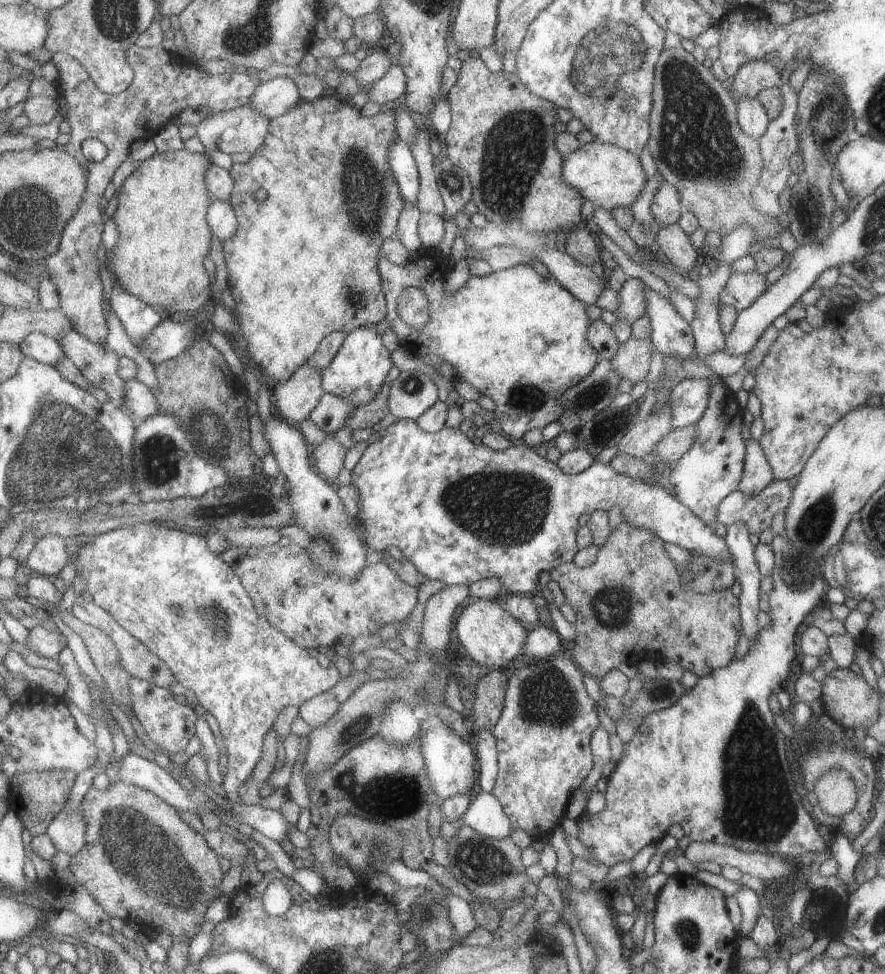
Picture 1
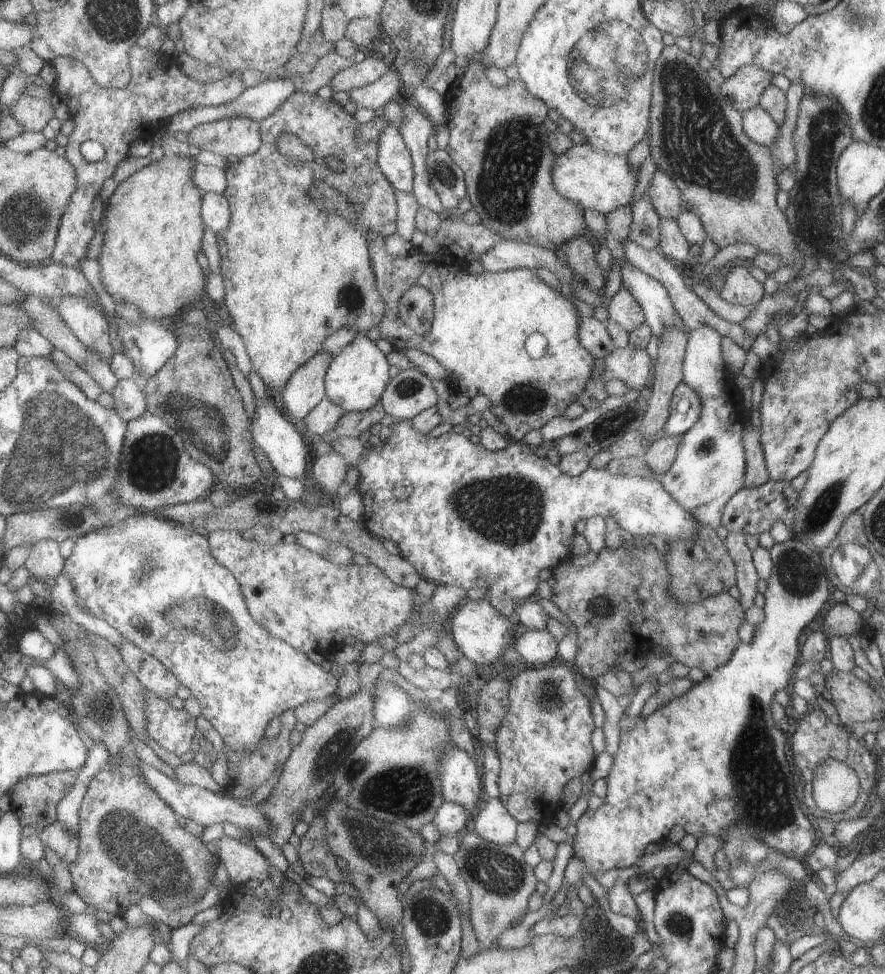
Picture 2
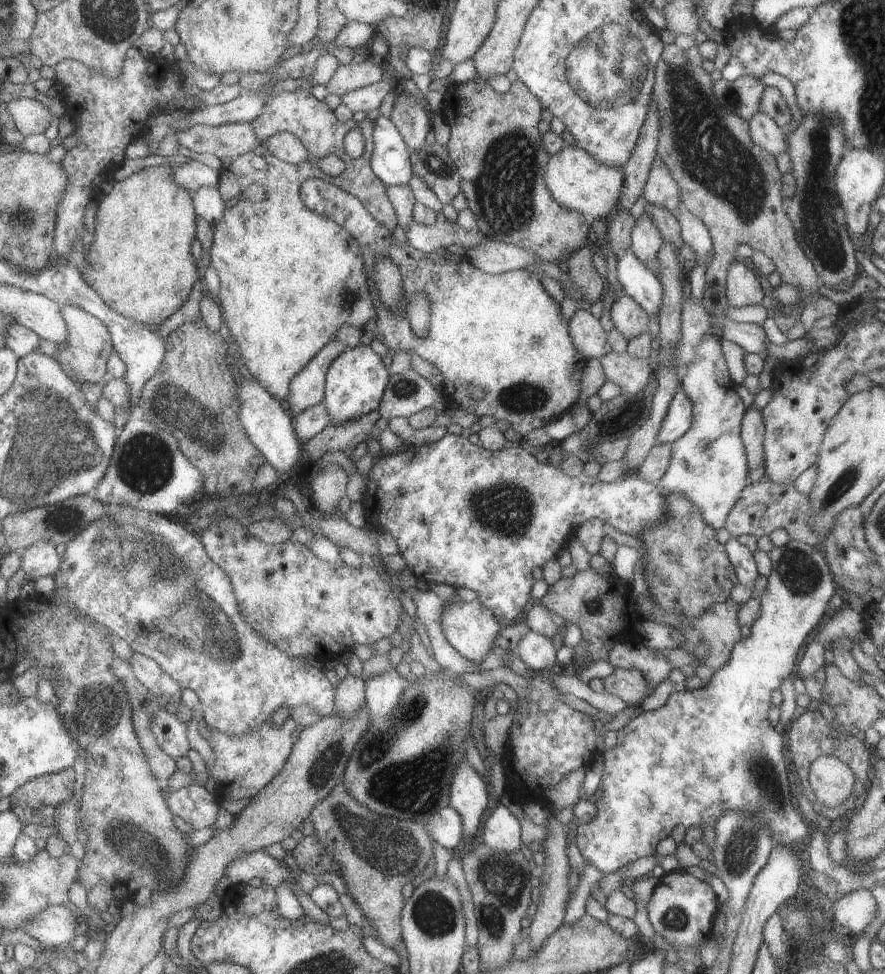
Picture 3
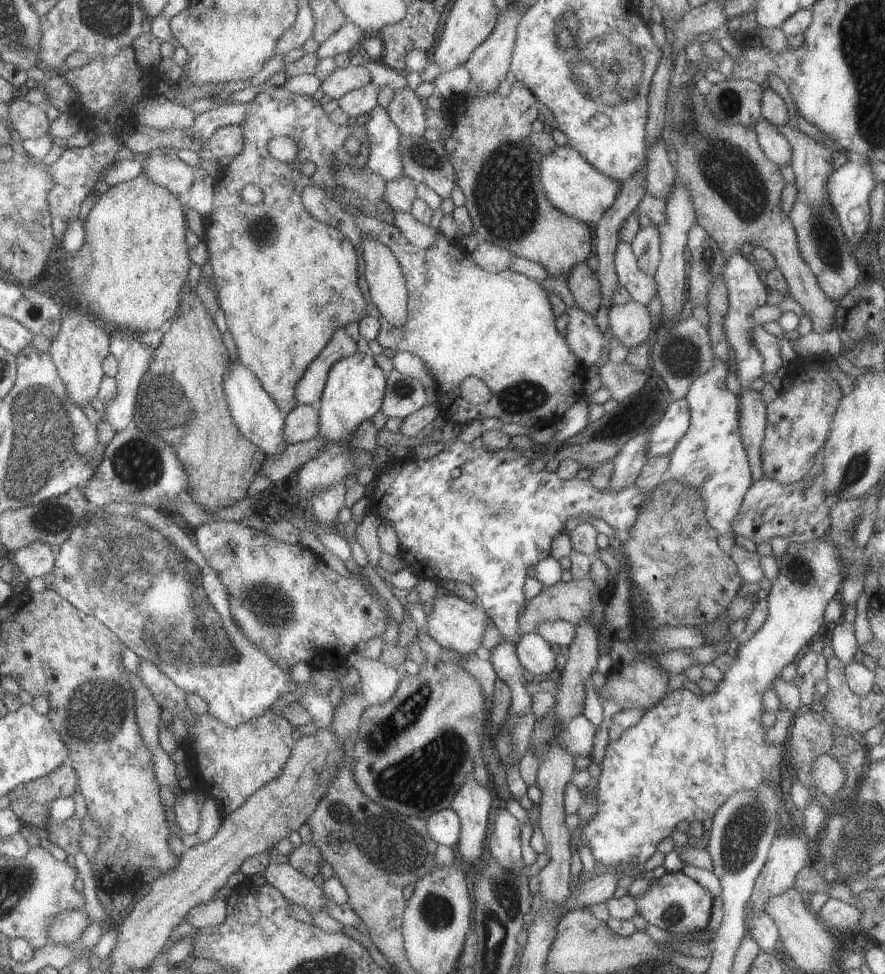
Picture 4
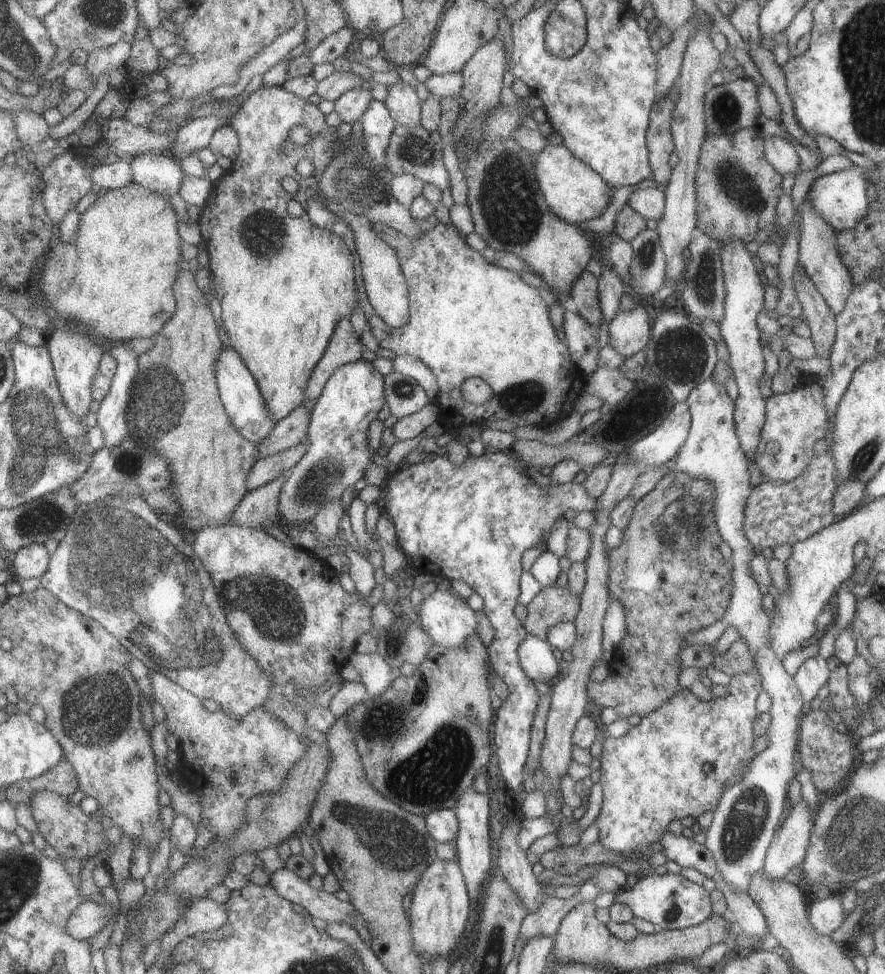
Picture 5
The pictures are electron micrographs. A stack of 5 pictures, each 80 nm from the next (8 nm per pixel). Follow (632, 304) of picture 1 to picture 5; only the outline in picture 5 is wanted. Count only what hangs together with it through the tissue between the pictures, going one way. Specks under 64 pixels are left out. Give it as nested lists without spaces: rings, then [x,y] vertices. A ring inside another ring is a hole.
[[[638,302],[633,310],[619,312],[608,323],[608,346],[615,348],[623,359],[646,347],[653,310],[647,304]]]

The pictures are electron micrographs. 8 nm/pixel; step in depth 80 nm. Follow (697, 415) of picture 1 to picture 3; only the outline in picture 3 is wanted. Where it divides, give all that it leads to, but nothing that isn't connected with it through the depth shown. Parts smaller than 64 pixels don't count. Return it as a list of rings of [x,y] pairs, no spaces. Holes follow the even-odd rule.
[[[682,390],[677,391],[667,407],[656,436],[655,445],[671,444],[683,436],[691,424],[691,409],[692,404],[686,393]]]

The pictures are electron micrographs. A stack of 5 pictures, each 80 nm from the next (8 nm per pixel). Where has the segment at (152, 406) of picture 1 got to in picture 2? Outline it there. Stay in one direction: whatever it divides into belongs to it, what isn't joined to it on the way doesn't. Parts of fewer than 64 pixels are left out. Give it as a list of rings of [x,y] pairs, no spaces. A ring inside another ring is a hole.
[[[120,379],[111,392],[115,400],[115,408],[130,423],[133,419],[148,412],[148,398],[144,390],[133,379]]]

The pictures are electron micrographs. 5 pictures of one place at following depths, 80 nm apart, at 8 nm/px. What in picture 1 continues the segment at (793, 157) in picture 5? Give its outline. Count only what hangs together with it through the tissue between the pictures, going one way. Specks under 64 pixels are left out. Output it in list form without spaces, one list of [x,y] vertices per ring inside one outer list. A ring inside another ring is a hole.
[[[740,97],[736,104],[736,119],[741,130],[757,140],[771,122],[761,103],[755,98]]]

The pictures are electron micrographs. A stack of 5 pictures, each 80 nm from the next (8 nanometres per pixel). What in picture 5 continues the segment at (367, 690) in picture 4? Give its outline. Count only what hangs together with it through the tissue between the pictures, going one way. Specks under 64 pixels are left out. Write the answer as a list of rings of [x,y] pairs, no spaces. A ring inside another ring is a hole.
[[[379,653],[353,654],[349,664],[360,676],[367,697],[379,696],[393,682],[391,667]]]

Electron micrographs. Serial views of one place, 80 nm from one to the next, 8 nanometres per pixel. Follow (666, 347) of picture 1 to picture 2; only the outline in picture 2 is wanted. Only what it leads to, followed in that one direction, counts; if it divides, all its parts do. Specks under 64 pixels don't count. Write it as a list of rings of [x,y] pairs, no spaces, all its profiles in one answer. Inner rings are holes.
[[[624,260],[620,264],[622,287],[637,301],[650,332],[659,336],[665,327],[677,327],[688,333],[663,285],[641,269]]]

